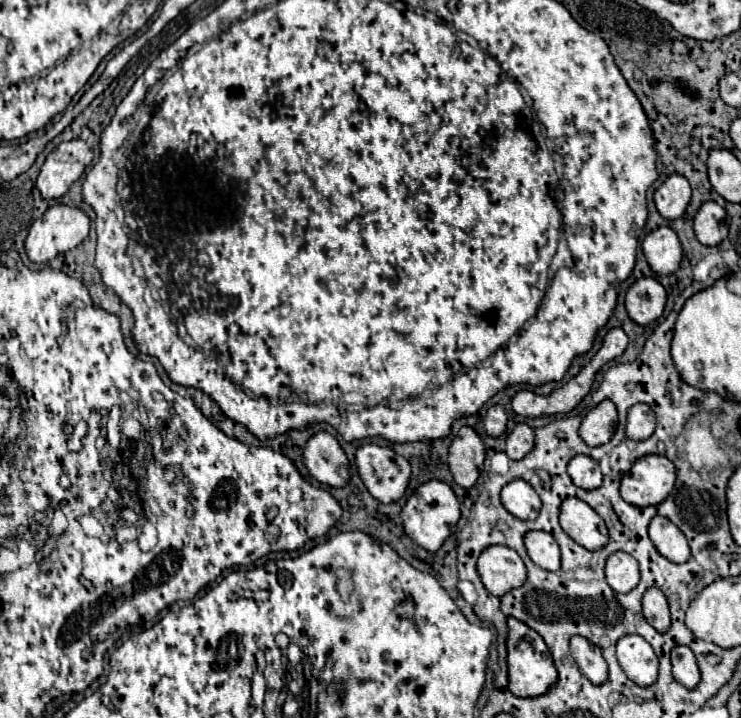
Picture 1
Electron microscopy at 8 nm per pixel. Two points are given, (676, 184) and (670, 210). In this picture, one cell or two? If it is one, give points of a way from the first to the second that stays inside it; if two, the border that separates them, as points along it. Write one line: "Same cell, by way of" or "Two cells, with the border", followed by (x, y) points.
Same cell, by way of (673, 208)

